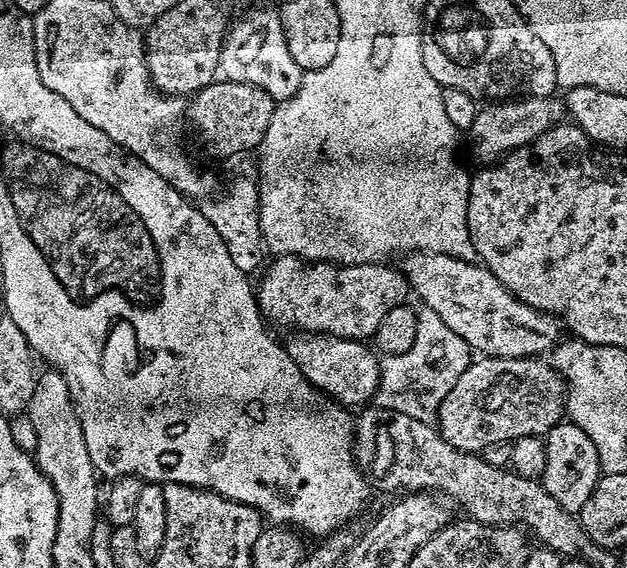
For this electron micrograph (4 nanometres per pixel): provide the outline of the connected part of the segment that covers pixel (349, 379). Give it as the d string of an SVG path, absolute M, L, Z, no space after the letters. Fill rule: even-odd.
M298 332L291 336L294 337L284 344L286 352L292 362L300 366L300 374L304 374L304 378L308 378L310 385L317 388L323 397L343 406L366 406L377 397L380 391L380 360L373 347L360 340L341 340L339 336L309 332Z

